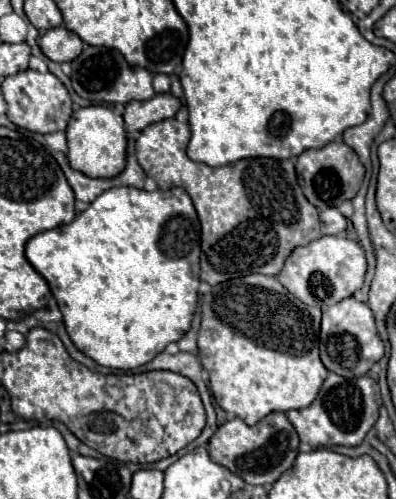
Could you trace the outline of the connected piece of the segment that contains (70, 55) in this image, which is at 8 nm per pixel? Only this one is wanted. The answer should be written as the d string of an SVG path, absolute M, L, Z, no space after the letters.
M57 26L41 36L41 50L53 62L73 62L83 50L83 40L65 26Z

